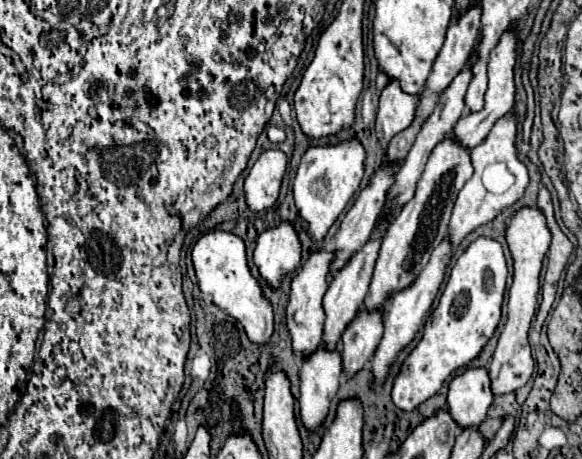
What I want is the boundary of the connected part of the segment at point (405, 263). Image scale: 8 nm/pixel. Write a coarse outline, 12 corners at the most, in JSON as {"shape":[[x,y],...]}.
{"shape":[[448,134],[402,206],[364,300],[380,310],[448,232],[470,150]]}

